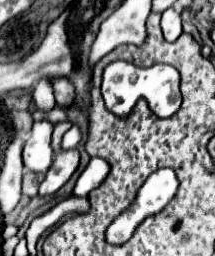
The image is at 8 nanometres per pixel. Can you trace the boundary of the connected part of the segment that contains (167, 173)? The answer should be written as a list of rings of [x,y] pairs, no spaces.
[[[157,169],[147,177],[143,187],[139,189],[139,193],[135,197],[135,205],[131,205],[129,211],[125,211],[119,217],[133,217],[135,227],[137,227],[145,217],[159,213],[173,199],[178,186],[179,181],[177,181],[173,169]]]

